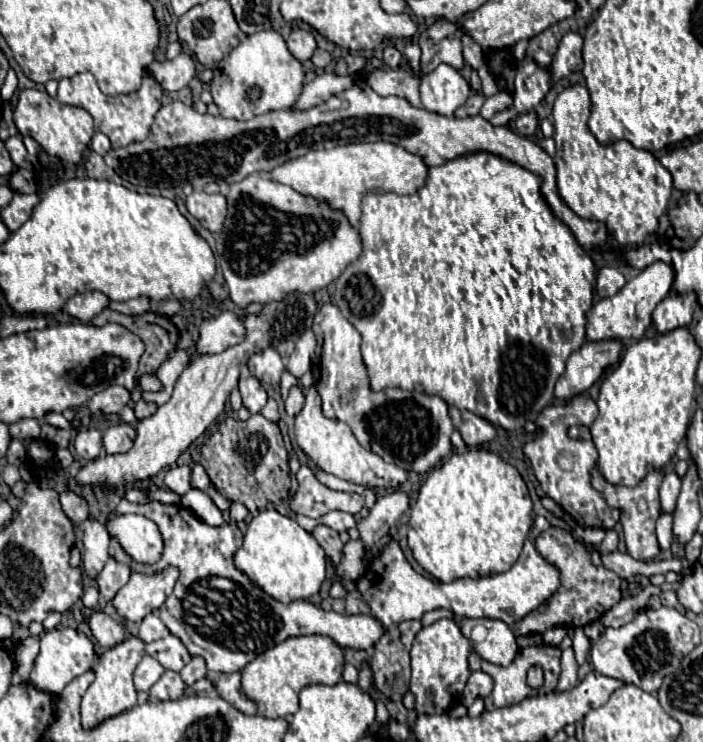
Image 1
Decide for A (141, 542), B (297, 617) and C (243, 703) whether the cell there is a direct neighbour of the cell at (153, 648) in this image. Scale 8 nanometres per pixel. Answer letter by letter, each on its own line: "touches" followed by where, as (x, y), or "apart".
A: apart
B: touches (183, 643)
C: apart

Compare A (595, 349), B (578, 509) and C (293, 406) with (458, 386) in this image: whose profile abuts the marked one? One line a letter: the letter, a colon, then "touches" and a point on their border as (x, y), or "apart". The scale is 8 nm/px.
A: touches (564, 369)
B: touches (541, 410)
C: apart

